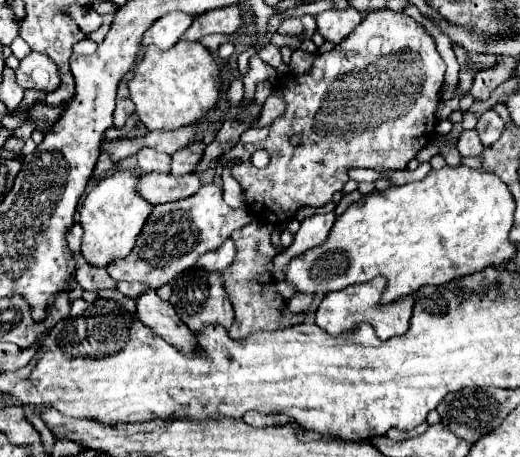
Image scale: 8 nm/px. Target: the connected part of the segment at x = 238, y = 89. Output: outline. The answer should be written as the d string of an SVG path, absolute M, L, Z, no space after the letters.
M238 78L238 80L234 80L234 82L232 82L232 86L230 86L230 90L228 90L228 98L230 98L230 106L238 104L238 102L242 100L242 96L244 96L244 86L242 86L242 80Z

